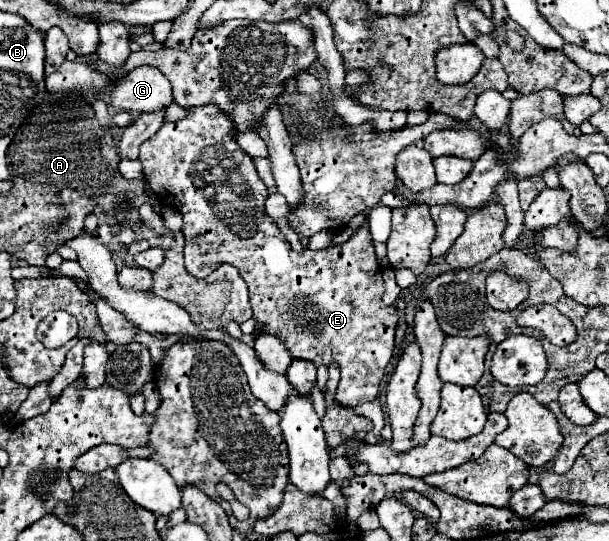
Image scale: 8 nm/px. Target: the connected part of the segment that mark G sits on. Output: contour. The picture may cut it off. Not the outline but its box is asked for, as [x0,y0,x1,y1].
[111,66,175,112]

